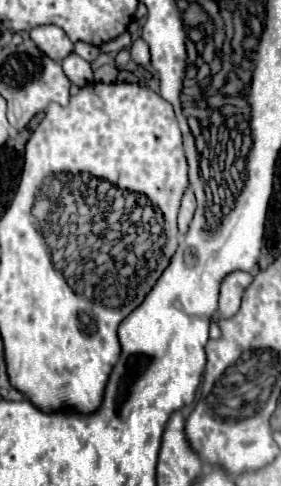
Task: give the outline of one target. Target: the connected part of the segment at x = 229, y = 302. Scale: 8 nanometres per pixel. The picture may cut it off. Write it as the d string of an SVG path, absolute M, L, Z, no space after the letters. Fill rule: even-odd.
M232 272L224 278L220 286L220 308L218 308L218 314L222 318L230 318L238 312L242 304L242 292L250 286L250 280L254 278L248 272Z

